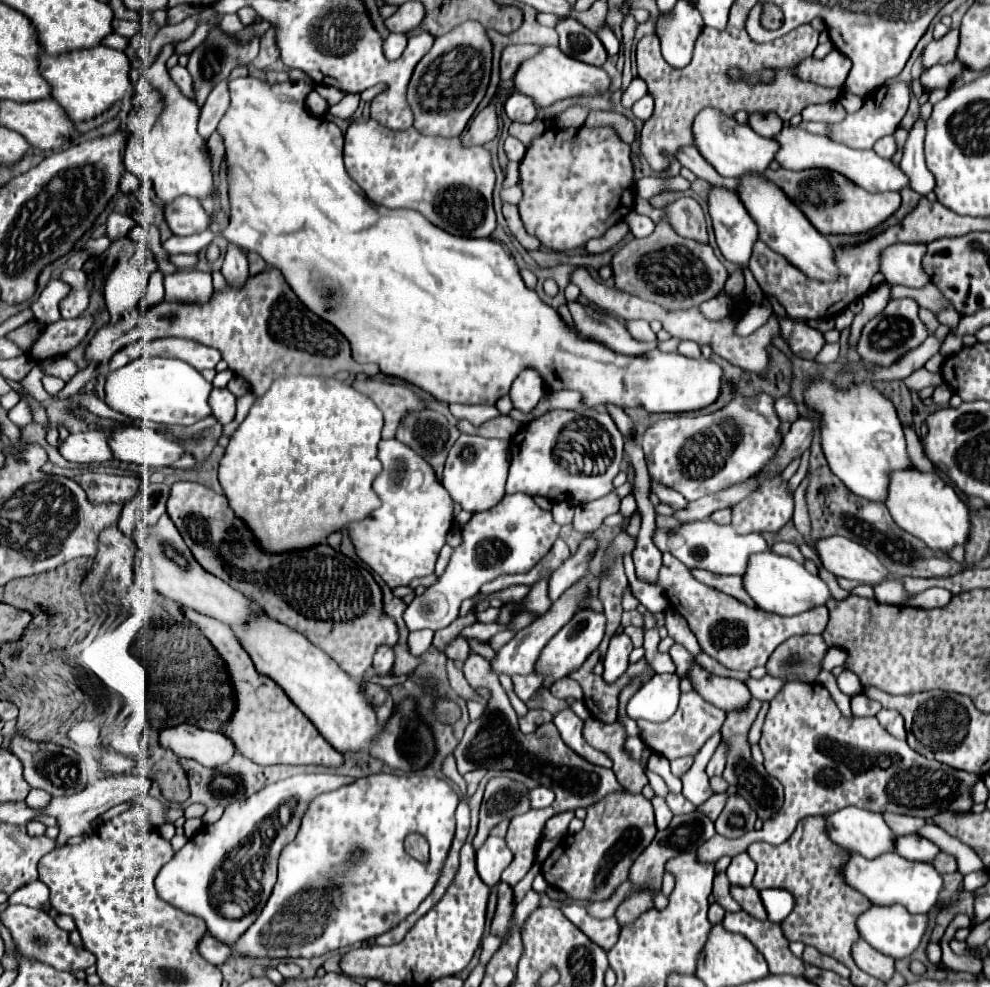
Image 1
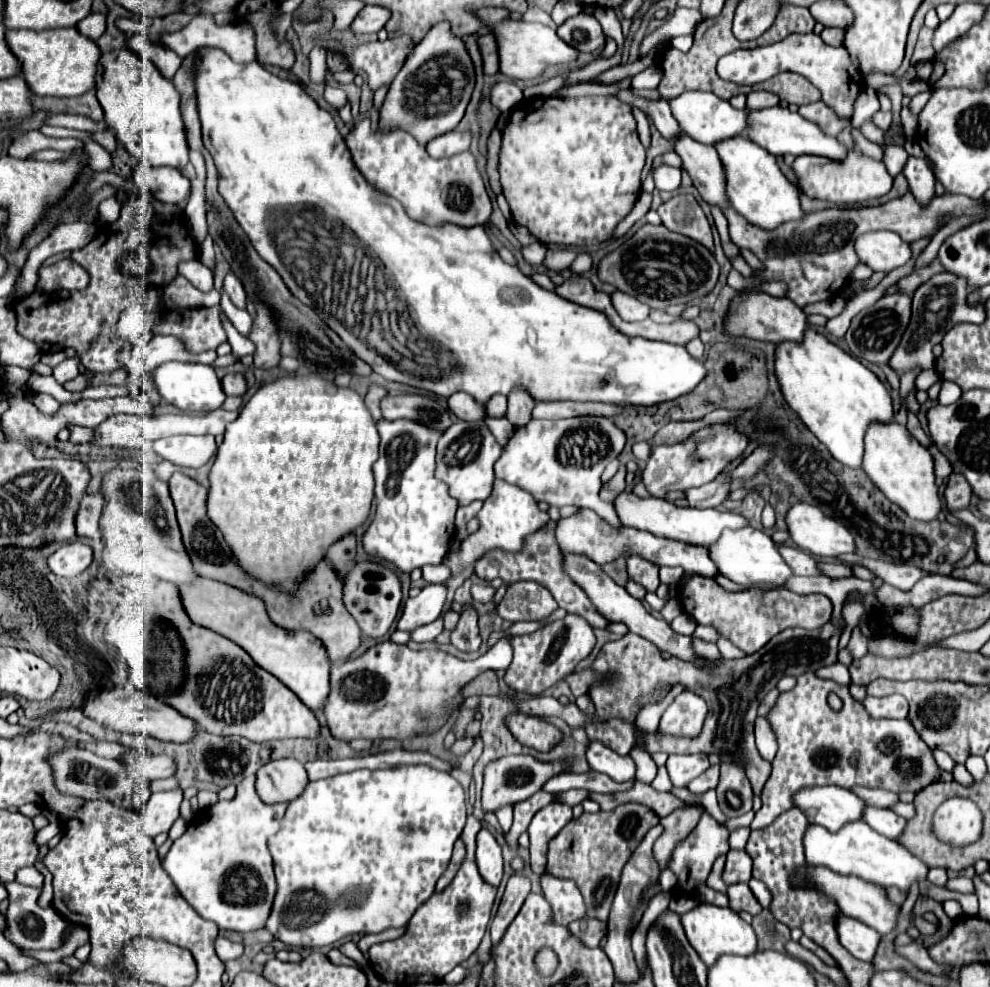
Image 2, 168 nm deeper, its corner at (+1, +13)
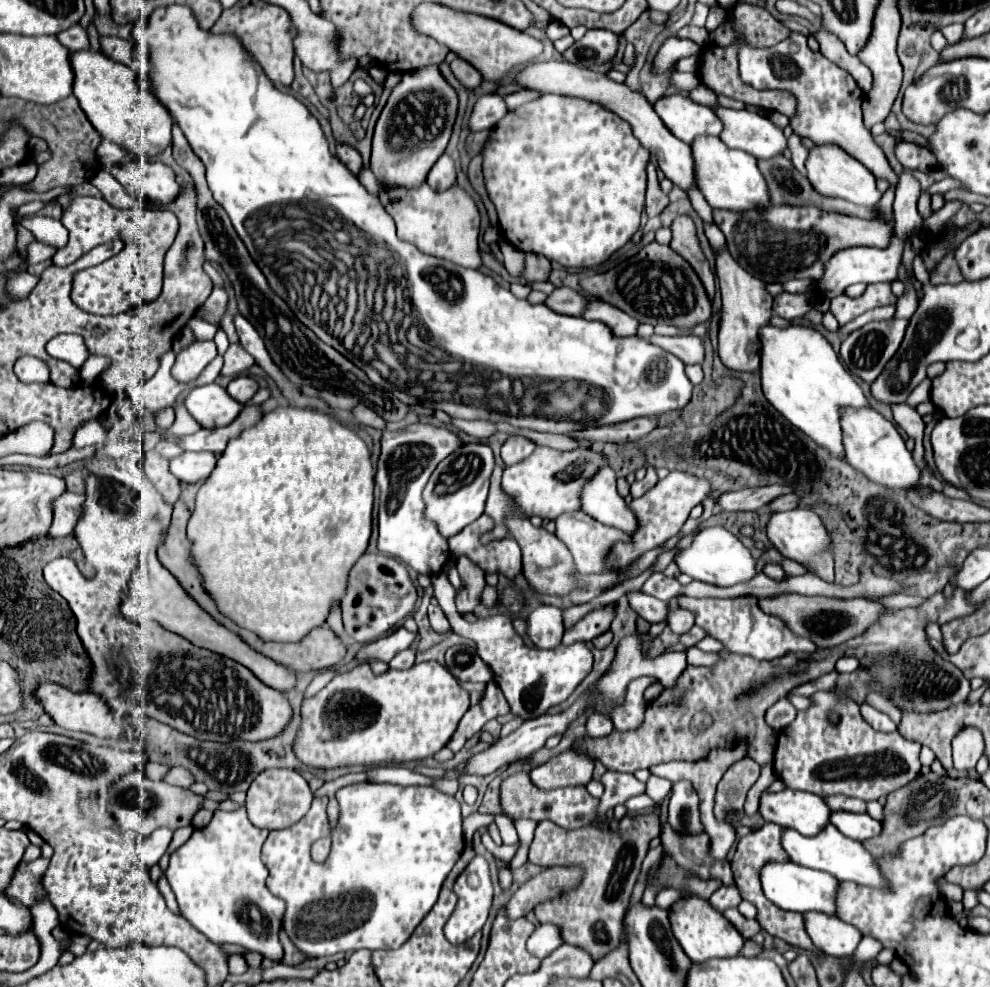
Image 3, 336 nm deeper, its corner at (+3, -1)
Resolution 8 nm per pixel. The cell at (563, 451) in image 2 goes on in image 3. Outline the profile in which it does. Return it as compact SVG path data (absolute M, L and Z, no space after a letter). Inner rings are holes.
M536 446L528 460L520 464L506 466L502 476L502 490L508 492L528 516L540 516L546 520L556 520L564 512L578 512L580 508L580 490L592 480L592 476L608 464L608 456L596 452L594 448L574 448L570 452L554 450L550 446Z

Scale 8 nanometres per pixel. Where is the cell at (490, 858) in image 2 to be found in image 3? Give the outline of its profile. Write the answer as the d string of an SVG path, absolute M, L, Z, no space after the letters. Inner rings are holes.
M474 856L472 862L464 868L464 872L458 876L456 884L454 884L454 892L458 896L458 904L452 912L452 916L448 918L446 926L444 926L444 934L452 944L462 944L468 938L474 936L476 930L480 930L490 914L492 908L492 898L494 898L494 886L492 886L492 878L490 878L490 868L484 856Z

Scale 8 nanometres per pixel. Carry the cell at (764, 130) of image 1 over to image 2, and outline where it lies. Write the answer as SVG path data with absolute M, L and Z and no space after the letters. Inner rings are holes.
M752 90L748 94L748 102L746 108L748 110L760 110L760 108L768 108L768 106L776 106L778 104L778 96L774 96L774 92L764 92L764 90Z

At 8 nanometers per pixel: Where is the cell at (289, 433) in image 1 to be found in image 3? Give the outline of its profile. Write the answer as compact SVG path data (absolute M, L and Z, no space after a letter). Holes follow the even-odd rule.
M296 406L276 408L264 414L260 422L246 428L240 436L232 438L226 450L222 452L222 456L218 458L214 472L198 490L196 508L188 522L188 538L192 540L192 558L196 560L196 566L204 576L204 586L208 594L216 600L220 612L232 618L234 622L238 622L238 626L256 632L260 638L276 640L276 642L298 642L312 628L322 626L326 622L332 602L342 600L344 596L350 568L368 548L368 538L372 532L374 503L372 490L374 490L374 468L372 468L368 444L364 444L364 440L352 428L346 428L332 414L326 414L314 408L296 408Z

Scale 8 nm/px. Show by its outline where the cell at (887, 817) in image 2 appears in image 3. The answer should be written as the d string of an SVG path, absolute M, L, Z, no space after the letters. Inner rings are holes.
M832 812L830 822L848 838L864 842L868 838L880 836L882 822L874 820L870 814L852 814L852 812Z

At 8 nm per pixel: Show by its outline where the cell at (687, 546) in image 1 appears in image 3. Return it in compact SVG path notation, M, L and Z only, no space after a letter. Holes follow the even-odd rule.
M610 466L602 468L584 488L582 512L606 526L620 528L626 534L634 534L638 528L636 516L628 508L624 498L616 492L616 474Z

